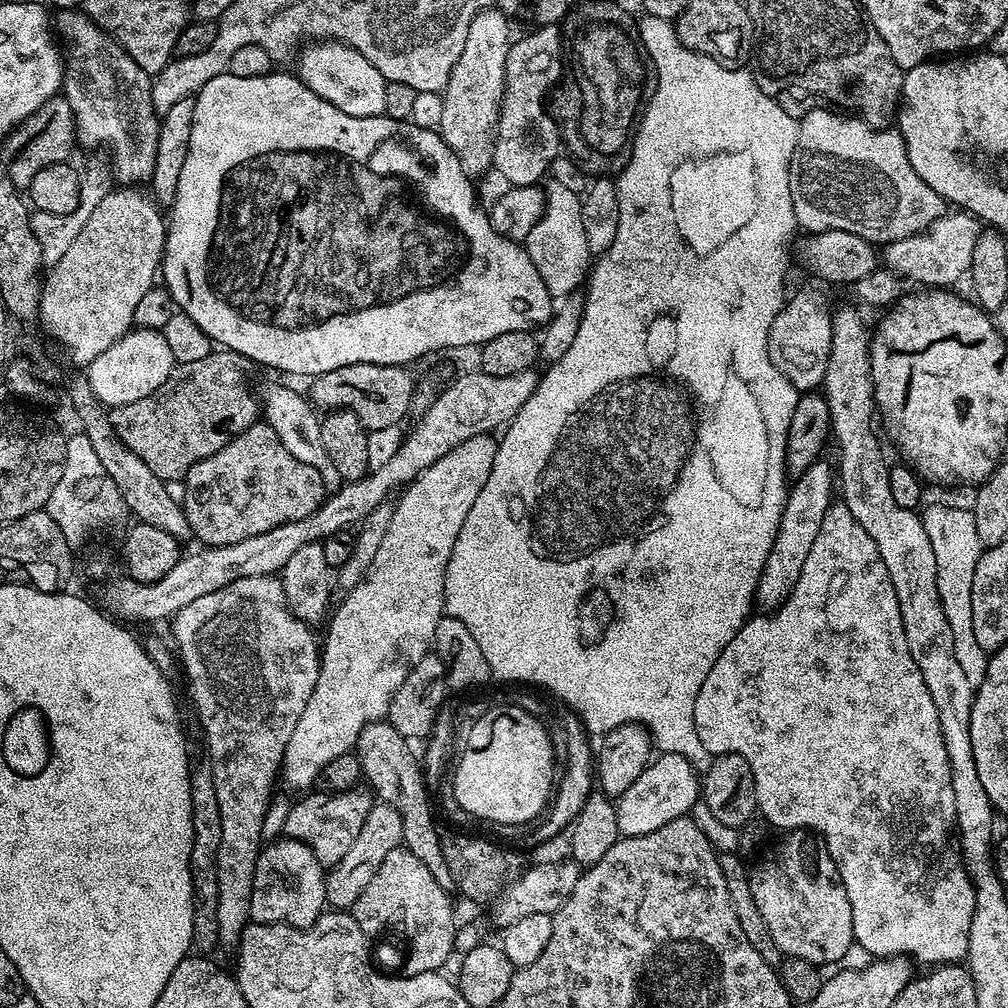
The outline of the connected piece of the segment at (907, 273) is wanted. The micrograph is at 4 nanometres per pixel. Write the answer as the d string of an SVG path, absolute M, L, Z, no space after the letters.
M963 211L941 215L927 229L917 235L883 245L883 262L899 277L904 277L920 286L952 286L955 280L969 275L975 240L980 231L977 217Z

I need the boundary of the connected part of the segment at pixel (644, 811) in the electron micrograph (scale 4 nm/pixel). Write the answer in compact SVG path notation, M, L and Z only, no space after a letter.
M669 752L657 755L651 761L644 772L638 774L638 778L624 792L619 793L618 803L615 805L616 815L619 819L619 831L624 836L641 836L658 830L666 822L673 820L675 816L689 815L693 810L692 803L698 800L698 776L695 776L693 765L687 760L681 759L678 754Z

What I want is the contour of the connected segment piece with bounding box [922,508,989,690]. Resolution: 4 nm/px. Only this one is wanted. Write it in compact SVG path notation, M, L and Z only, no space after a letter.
M928 508L922 512L926 534L934 546L934 558L938 566L938 594L944 607L950 630L954 634L954 654L966 682L975 690L980 687L982 678L988 669L989 657L977 646L972 629L972 591L974 590L974 570L982 545L976 529L976 518L971 511L964 508Z

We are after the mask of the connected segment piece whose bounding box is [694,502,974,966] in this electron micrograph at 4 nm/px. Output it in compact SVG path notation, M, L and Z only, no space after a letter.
M837 502L824 517L819 517L817 536L814 538L813 545L810 546L809 553L806 554L801 570L797 574L796 584L790 589L783 603L771 614L773 614L773 616L770 617L769 620L749 619L744 627L737 632L736 637L724 647L722 654L714 662L710 674L706 674L706 682L702 682L702 690L698 690L698 698L694 702L694 726L696 727L698 738L702 738L702 746L706 746L706 750L710 754L741 756L745 762L748 763L752 771L755 807L774 827L788 828L784 830L807 830L809 833L819 837L828 856L836 863L840 881L846 890L846 898L849 902L849 908L852 911L852 935L855 943L857 945L861 944L861 946L869 952L869 957L911 958L913 961L916 959L921 960L924 964L932 964L928 966L952 966L957 962L963 961L968 954L968 931L970 930L970 922L972 921L972 901L974 899L974 893L972 891L972 881L968 879L967 875L962 874L961 861L957 859L955 855L953 855L954 857L940 856L940 848L947 846L948 835L950 835L951 832L953 835L954 832L956 803L954 802L954 786L952 785L950 762L946 754L946 746L942 742L942 726L938 726L938 710L934 710L934 702L930 699L930 690L926 690L926 682L922 682L922 674L910 654L910 646L906 646L906 630L902 626L902 610L898 606L898 594L894 590L894 582L890 582L890 574L886 570L882 558L874 546L874 538L870 538L870 534L866 534L864 527L857 522L854 518L854 514L848 510L843 502Z

